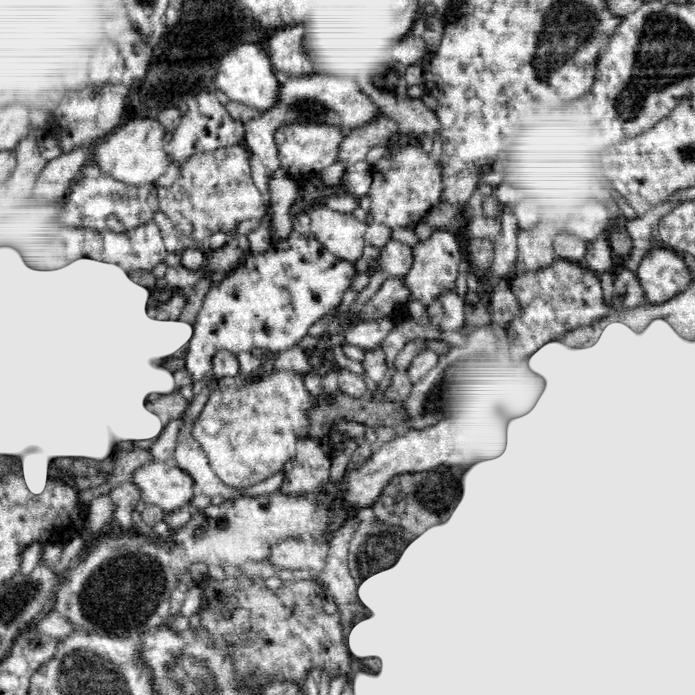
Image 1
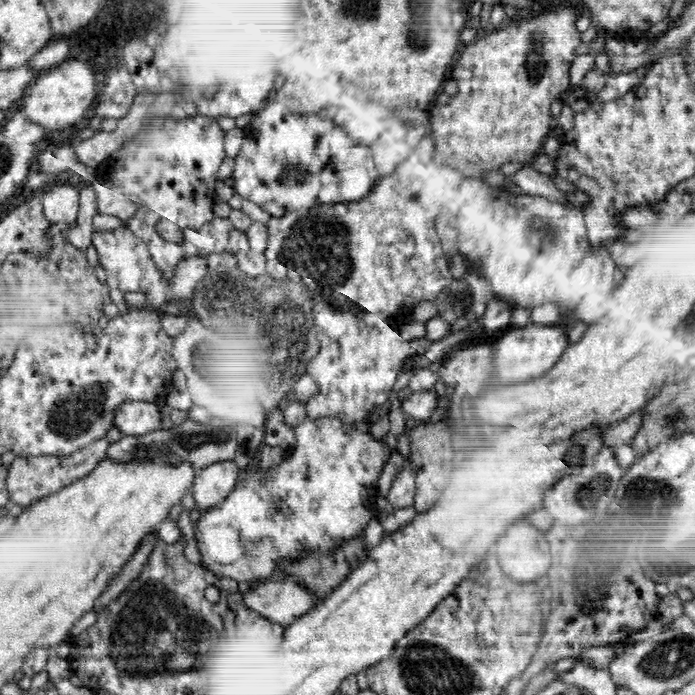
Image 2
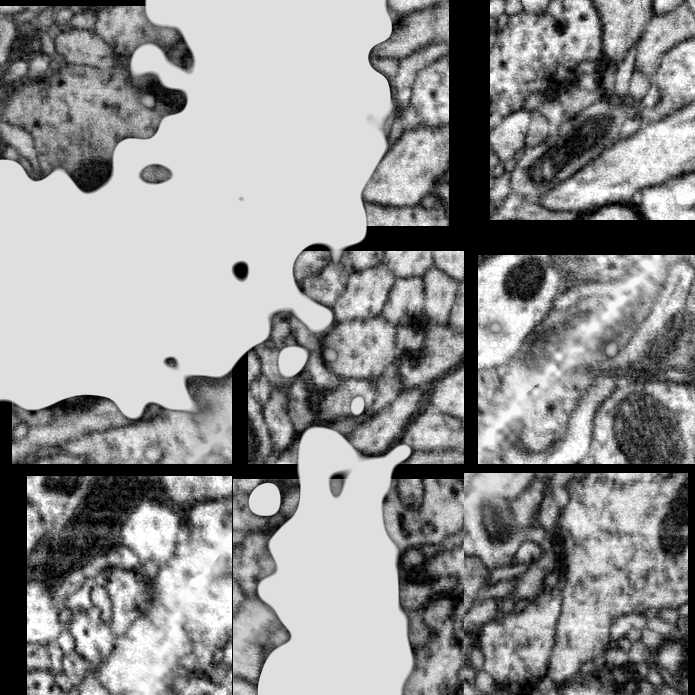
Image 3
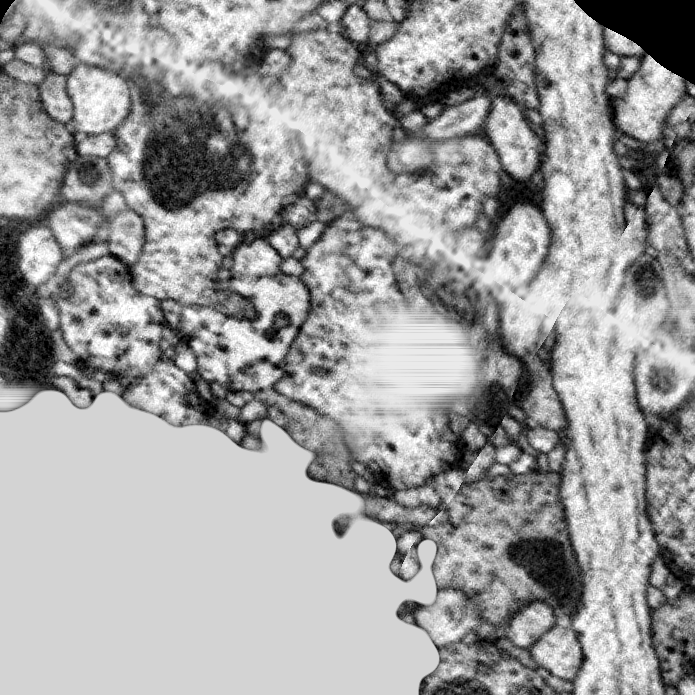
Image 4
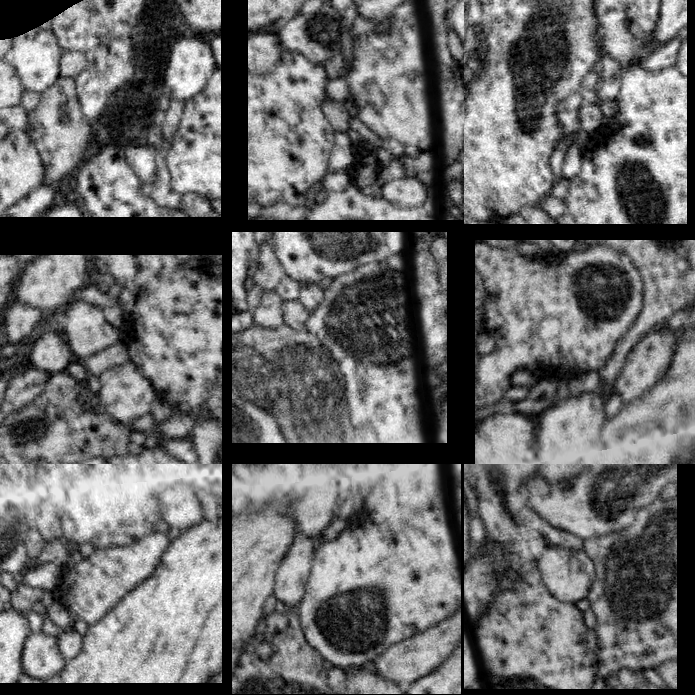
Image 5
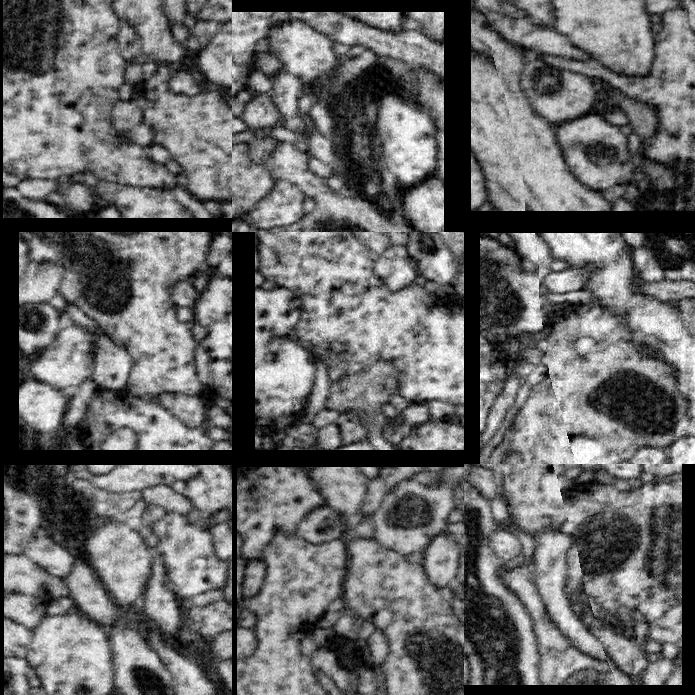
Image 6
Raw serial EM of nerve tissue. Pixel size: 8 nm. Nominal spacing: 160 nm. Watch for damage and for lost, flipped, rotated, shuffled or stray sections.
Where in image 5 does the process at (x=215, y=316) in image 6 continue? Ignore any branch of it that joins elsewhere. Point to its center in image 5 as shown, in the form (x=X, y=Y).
(x=408, y=191)

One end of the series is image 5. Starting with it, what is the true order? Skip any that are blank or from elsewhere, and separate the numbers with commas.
5, 2, 4, 6, 3, 1

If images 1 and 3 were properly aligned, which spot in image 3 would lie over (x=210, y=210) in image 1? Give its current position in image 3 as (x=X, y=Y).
(x=116, y=673)

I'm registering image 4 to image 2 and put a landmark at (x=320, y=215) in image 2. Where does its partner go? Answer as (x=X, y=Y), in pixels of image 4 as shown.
(x=293, y=341)

